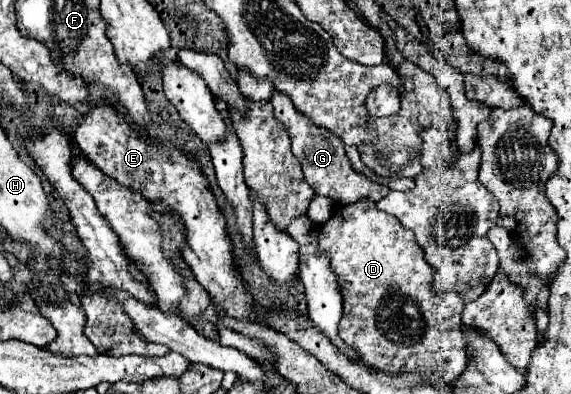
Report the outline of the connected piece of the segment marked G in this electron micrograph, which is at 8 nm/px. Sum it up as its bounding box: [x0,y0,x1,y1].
[270,91,390,205]

